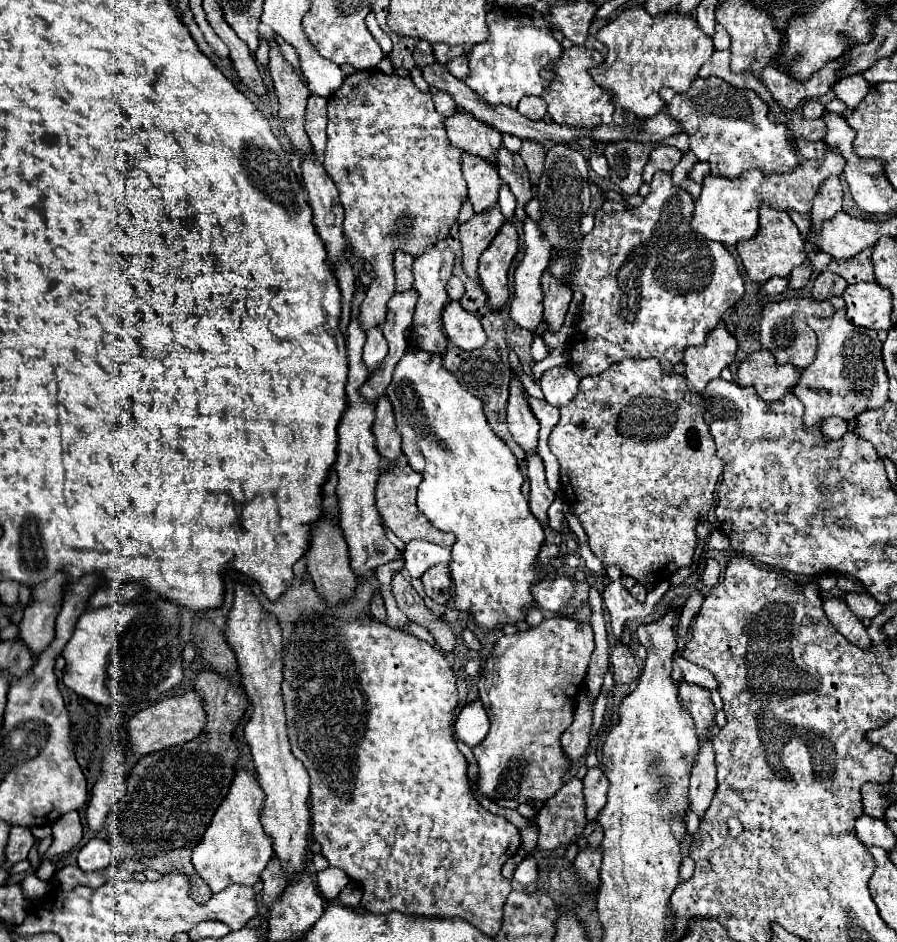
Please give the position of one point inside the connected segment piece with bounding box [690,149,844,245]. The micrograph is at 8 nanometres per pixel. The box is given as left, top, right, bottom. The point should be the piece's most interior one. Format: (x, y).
(727, 210)

